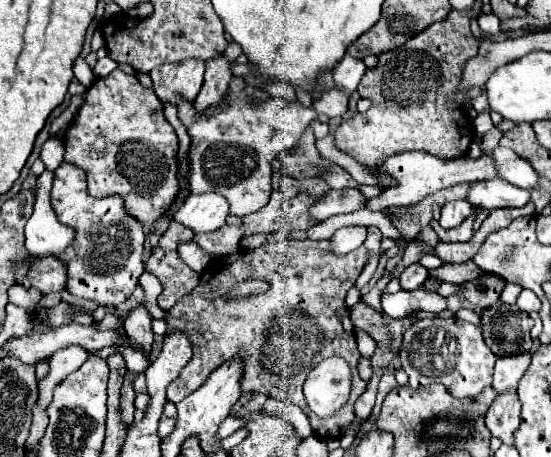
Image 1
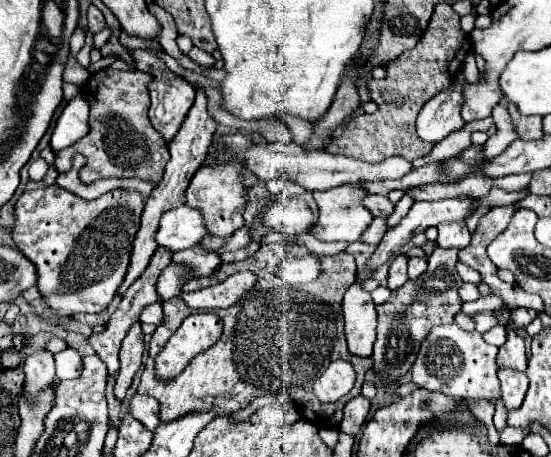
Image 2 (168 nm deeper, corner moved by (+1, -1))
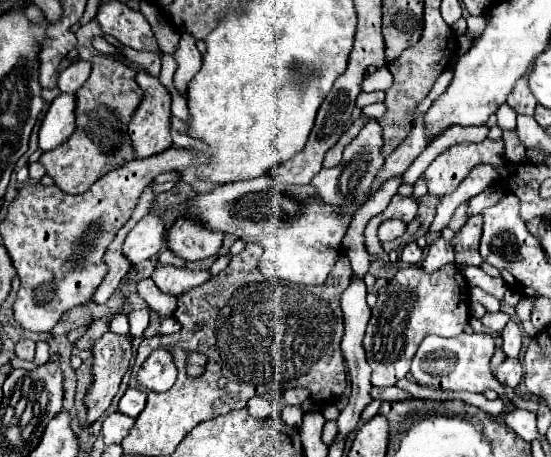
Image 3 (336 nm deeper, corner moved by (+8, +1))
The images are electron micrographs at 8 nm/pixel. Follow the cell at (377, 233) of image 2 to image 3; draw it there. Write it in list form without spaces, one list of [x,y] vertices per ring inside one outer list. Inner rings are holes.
[[[386,220],[380,224],[378,228],[378,240],[380,242],[388,242],[388,240],[396,240],[398,236],[402,236],[406,232],[406,224],[402,220]]]

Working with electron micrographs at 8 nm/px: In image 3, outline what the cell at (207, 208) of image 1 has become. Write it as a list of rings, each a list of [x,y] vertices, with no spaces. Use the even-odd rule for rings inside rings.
[[[150,214],[144,220],[140,220],[132,232],[124,240],[124,254],[132,264],[140,264],[144,260],[150,260],[152,256],[158,256],[162,246],[166,244],[168,228],[160,214]]]

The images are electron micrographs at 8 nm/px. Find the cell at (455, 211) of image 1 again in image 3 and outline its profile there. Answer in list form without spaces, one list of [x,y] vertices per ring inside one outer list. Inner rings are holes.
[[[438,236],[428,246],[428,254],[426,254],[424,262],[422,262],[422,268],[426,272],[434,272],[434,270],[438,270],[440,266],[444,266],[448,262],[454,262],[454,248],[450,246],[448,240],[444,240],[442,236]]]

